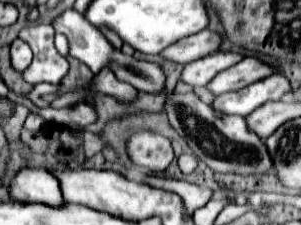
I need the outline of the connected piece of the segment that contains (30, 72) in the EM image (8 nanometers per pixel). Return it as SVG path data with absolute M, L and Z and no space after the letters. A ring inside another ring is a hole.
M27 25L21 33L19 39L23 39L31 51L33 51L33 63L23 71L23 79L29 85L37 83L53 83L57 85L69 71L69 63L63 55L57 53L53 39L55 39L55 29L51 25Z

